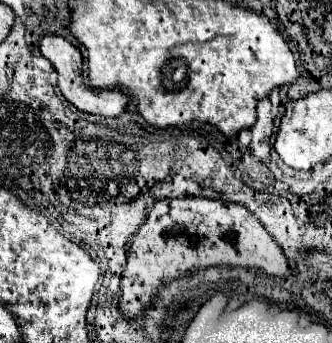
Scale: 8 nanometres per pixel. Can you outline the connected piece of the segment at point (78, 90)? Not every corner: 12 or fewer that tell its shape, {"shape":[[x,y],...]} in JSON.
{"shape":[[46,33],[40,53],[58,73],[62,95],[80,111],[116,117],[128,97],[90,89],[82,53],[66,37]]}

